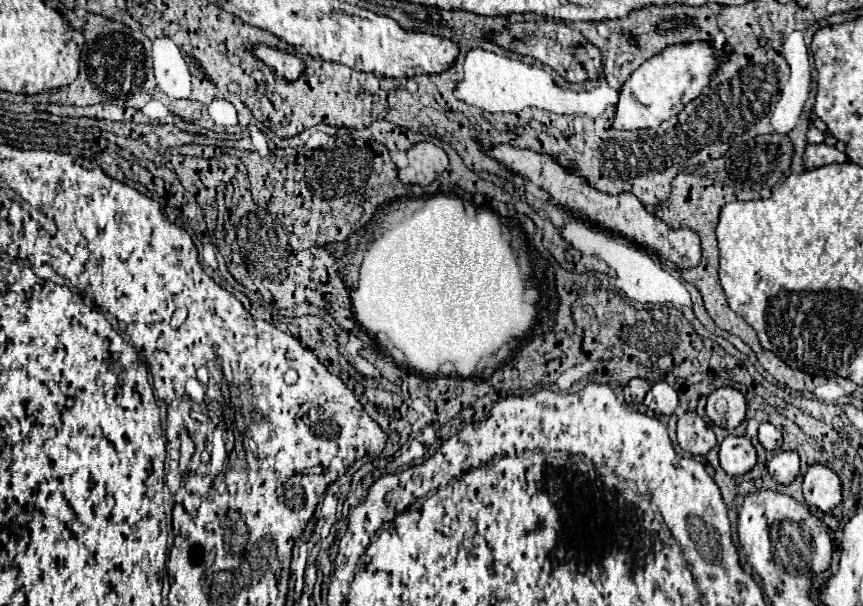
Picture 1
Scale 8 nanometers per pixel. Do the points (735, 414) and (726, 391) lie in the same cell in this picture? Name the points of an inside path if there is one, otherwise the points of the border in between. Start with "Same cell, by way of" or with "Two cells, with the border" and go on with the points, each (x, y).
Same cell, by way of (731, 404)

